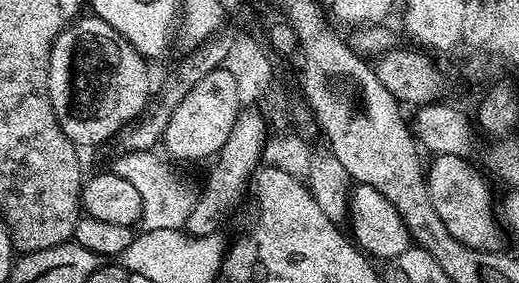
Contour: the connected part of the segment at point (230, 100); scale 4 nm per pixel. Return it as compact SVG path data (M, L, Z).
M223 68L210 72L199 84L194 84L194 89L182 99L182 104L178 104L174 116L170 116L170 124L166 124L162 139L162 146L168 149L167 157L211 159L219 154L222 144L226 144L226 139L230 137L234 120L238 120L241 109L237 81L230 72Z

